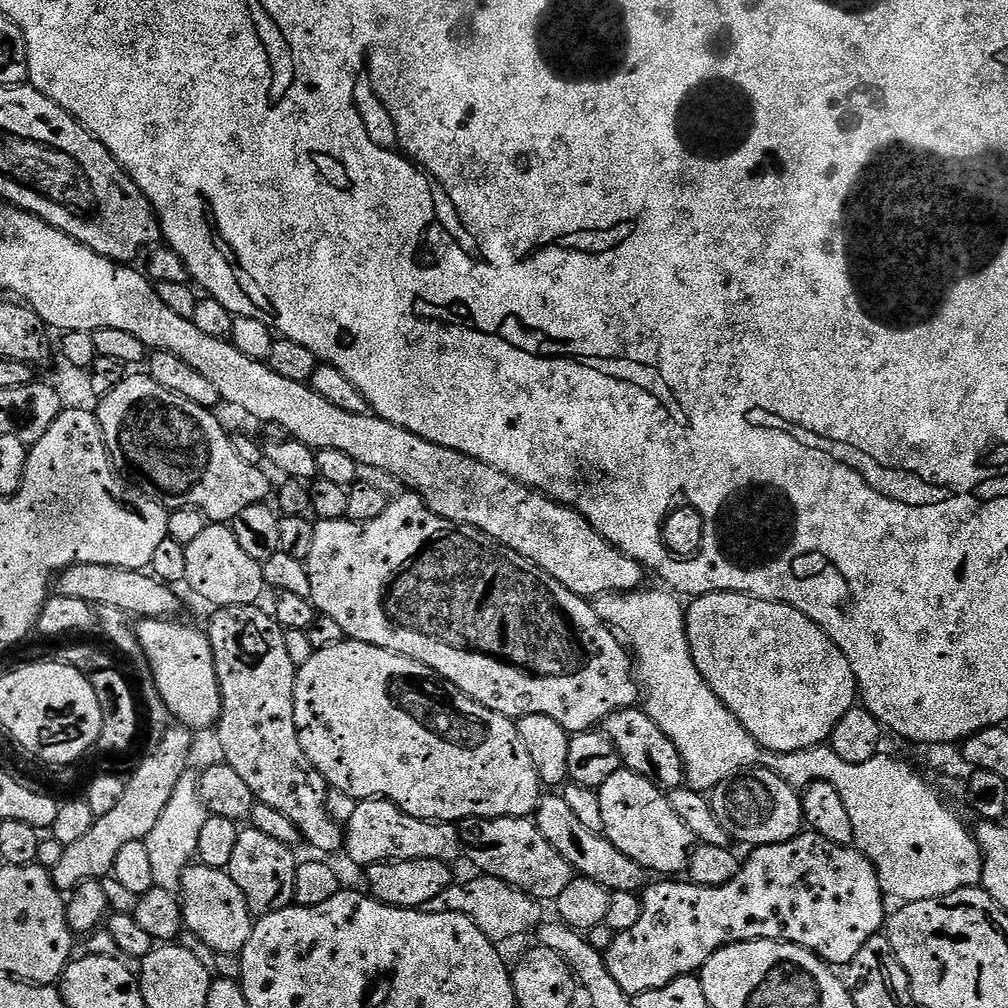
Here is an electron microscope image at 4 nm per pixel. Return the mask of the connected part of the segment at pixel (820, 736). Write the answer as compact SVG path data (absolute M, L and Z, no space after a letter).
M707 592L687 605L684 629L694 666L698 666L712 693L769 752L797 752L823 745L834 726L842 722L842 714L857 707L856 675L846 654L814 621L789 604L760 600L745 592Z

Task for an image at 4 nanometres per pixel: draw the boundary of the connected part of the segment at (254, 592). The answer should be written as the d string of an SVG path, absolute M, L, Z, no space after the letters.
M224 522L209 523L208 528L202 530L198 538L194 538L194 542L186 545L184 580L202 599L209 600L216 608L256 604L259 596L266 592L261 561L256 561L251 556L253 553L242 543L241 537L236 537L228 528L231 527Z

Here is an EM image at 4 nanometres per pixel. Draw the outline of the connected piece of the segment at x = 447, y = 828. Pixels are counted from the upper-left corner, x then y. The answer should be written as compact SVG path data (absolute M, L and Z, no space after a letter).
M361 800L356 805L354 816L350 818L344 833L343 851L356 864L367 866L370 864L383 864L394 860L443 860L452 862L452 859L462 852L460 833L457 825L452 822L438 820L419 820L406 814L397 804L390 800Z

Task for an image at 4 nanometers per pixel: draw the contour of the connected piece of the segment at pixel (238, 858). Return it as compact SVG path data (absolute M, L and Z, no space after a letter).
M248 826L238 834L234 855L227 866L228 877L242 890L248 909L257 917L269 916L283 908L293 907L294 874L298 863L297 853L275 838L262 834L262 830Z

